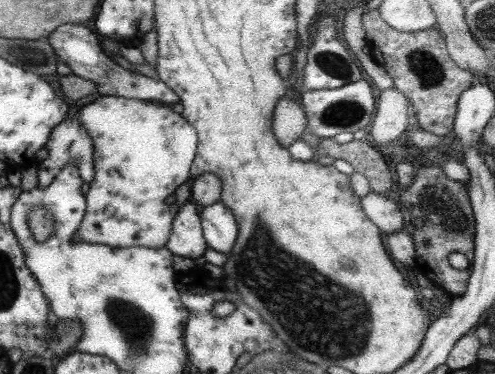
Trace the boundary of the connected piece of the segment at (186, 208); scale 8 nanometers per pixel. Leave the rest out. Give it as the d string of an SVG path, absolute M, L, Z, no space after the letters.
M187 199L180 206L172 222L169 240L164 247L172 255L189 259L202 256L206 251L207 245L202 235L200 216L197 215L191 199Z

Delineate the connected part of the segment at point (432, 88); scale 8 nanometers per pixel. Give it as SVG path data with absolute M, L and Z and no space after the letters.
M369 10L362 14L362 27L365 31L366 44L370 48L374 64L379 64L392 78L393 87L402 92L410 102L415 112L415 122L421 130L437 136L444 136L452 130L452 124L457 112L456 102L461 92L476 83L476 77L470 72L459 68L448 55L442 33L435 26L417 32L399 32L387 26L377 10Z

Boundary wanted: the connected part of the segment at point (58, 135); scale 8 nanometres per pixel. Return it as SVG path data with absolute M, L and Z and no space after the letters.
M75 106L73 117L66 117L52 128L44 148L48 150L47 158L35 162L37 187L45 188L62 168L74 164L80 179L91 182L94 175L92 144L85 129L79 122L81 107Z

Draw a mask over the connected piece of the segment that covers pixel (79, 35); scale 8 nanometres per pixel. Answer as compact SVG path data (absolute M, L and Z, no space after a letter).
M60 24L48 34L46 40L58 61L66 64L75 76L80 76L96 84L96 94L153 102L168 107L180 102L179 97L170 88L167 88L167 85L163 84L161 80L132 73L119 67L117 63L107 60L107 56L99 48L95 32L87 29L85 24Z

